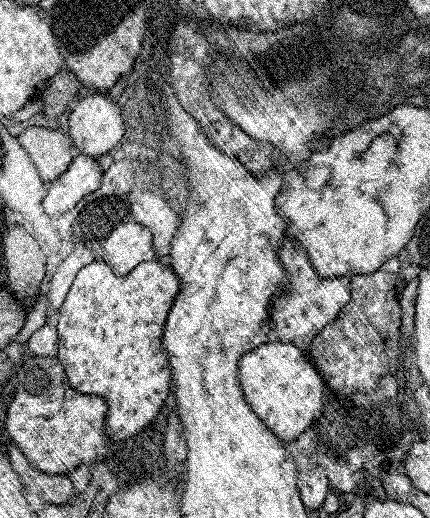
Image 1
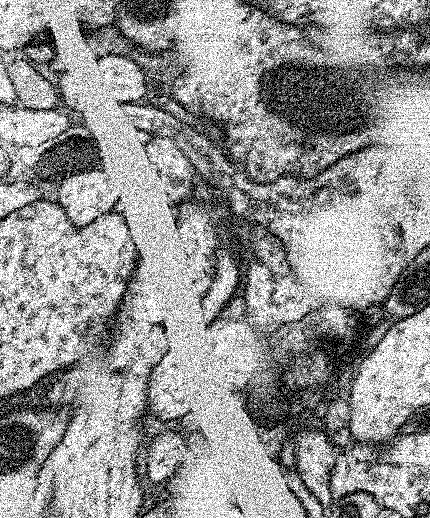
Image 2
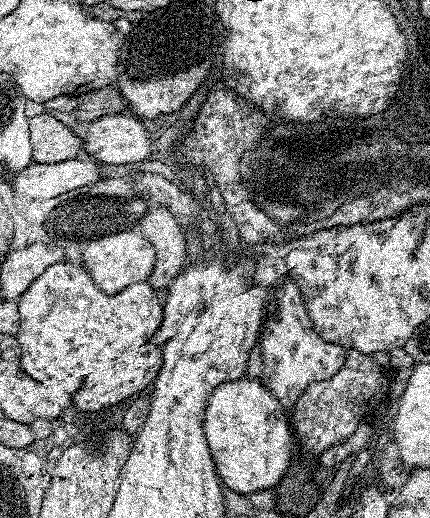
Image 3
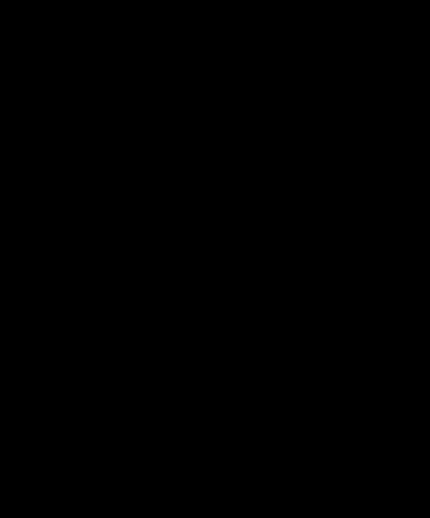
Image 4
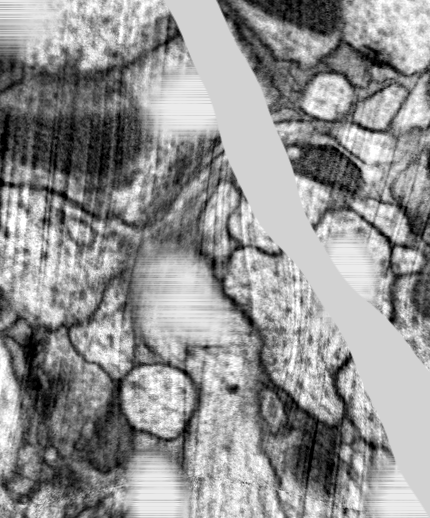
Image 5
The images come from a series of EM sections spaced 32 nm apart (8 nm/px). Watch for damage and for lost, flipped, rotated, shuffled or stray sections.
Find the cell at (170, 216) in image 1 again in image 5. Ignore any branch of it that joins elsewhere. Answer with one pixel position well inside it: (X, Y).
(211, 220)

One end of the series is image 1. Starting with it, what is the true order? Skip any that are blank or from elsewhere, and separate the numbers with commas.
1, 3, 5, 2

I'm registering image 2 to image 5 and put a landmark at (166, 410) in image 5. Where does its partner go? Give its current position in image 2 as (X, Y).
(175, 391)

